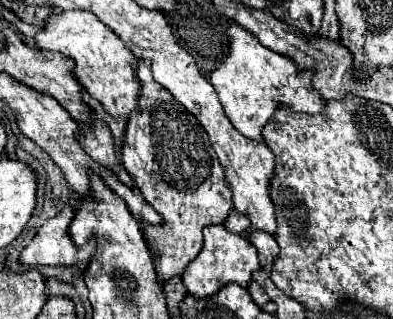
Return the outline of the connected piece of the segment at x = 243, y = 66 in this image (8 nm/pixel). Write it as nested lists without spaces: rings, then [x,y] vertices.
[[[236,23],[228,27],[228,35],[230,55],[218,65],[216,71],[212,71],[210,83],[218,93],[226,117],[244,137],[266,143],[262,137],[262,129],[280,107],[290,107],[292,111],[308,115],[324,111],[320,95],[316,95],[316,91],[308,91],[308,83],[304,83],[304,79],[296,75],[296,67],[292,67],[292,61],[284,59],[284,55],[268,51],[254,35],[248,35]]]

